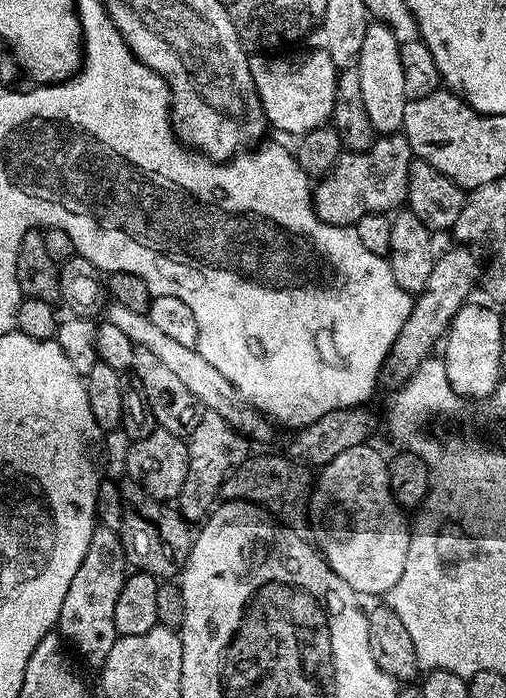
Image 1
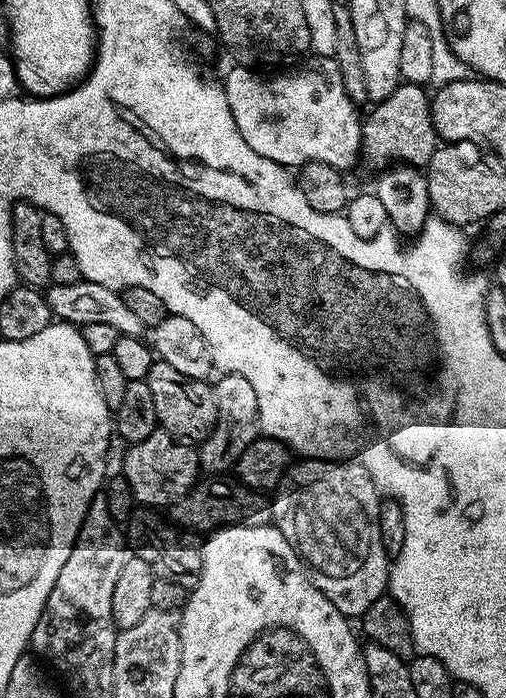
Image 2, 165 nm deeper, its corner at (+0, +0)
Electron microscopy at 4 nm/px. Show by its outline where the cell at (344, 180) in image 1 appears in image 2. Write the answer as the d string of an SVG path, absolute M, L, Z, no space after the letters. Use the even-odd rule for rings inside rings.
M401 82L384 101L377 103L360 126L360 154L363 163L375 170L388 168L393 162L427 169L434 150L438 147L436 127L432 121L432 101L429 93L419 84Z

